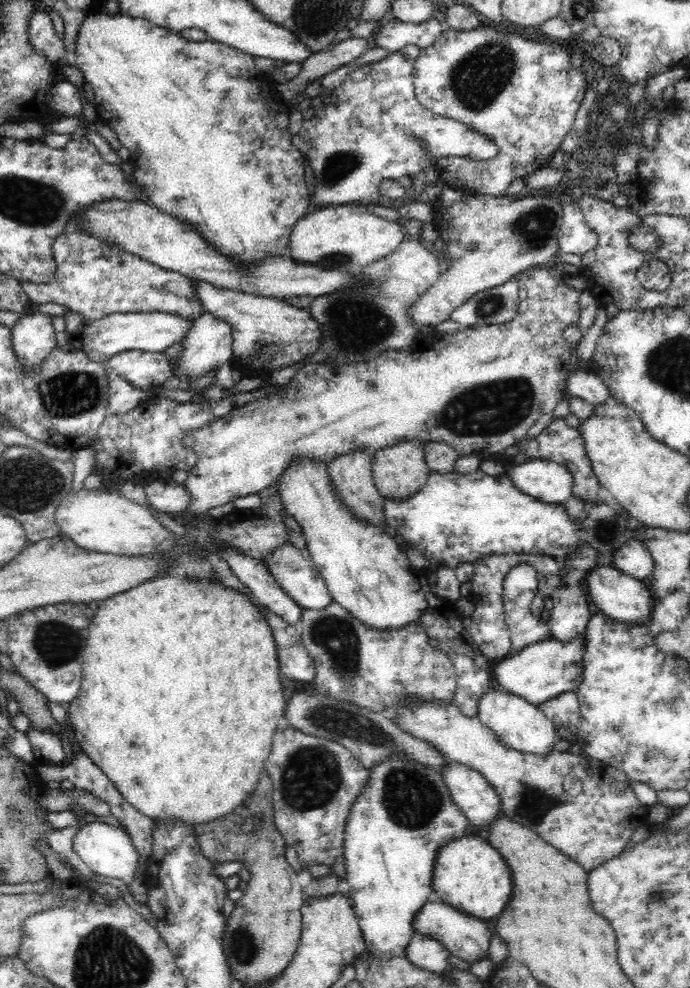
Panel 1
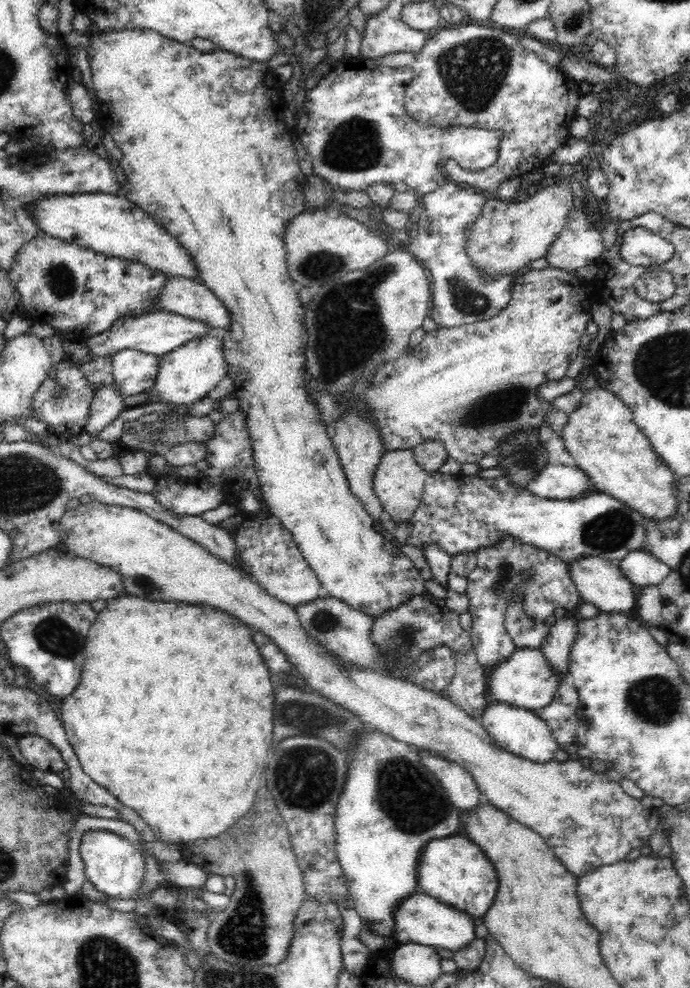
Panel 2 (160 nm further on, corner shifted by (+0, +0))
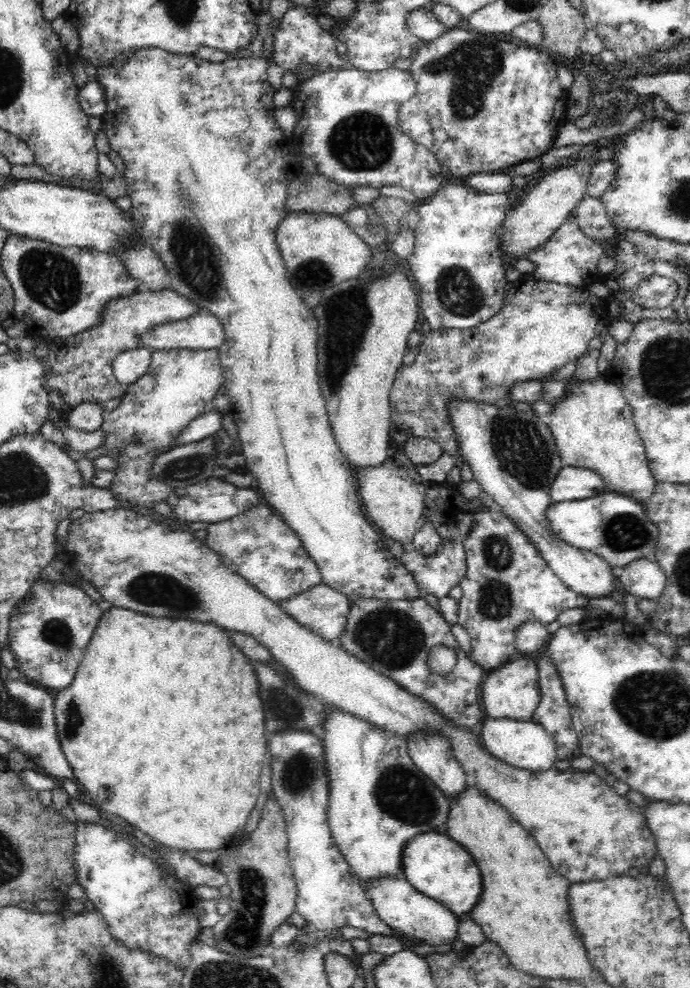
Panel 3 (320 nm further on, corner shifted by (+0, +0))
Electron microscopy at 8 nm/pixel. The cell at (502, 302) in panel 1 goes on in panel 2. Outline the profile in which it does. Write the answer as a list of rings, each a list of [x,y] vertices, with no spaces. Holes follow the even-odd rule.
[[[446,181],[436,190],[422,196],[421,205],[415,213],[411,225],[413,234],[407,244],[416,259],[424,263],[431,273],[431,302],[428,316],[439,326],[452,328],[472,324],[496,316],[510,302],[515,276],[484,280],[469,264],[465,252],[464,230],[491,196],[484,195],[476,189]]]

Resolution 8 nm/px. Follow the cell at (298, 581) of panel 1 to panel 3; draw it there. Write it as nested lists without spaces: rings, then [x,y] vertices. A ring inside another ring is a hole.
[[[258,504],[258,506],[252,506],[250,510],[236,514],[232,518],[226,518],[222,522],[208,524],[205,530],[208,536],[206,536],[204,544],[219,554],[224,566],[245,578],[250,586],[256,587],[256,590],[270,600],[286,601],[287,598],[295,597],[321,583],[320,569],[312,561],[312,557],[308,556],[308,551],[304,549],[300,538],[292,532],[292,529],[288,528],[284,519],[268,504]]]

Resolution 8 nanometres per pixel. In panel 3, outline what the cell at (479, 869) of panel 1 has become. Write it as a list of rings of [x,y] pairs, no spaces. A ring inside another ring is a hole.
[[[438,832],[422,834],[420,838],[411,838],[404,845],[402,861],[402,873],[406,881],[424,897],[435,899],[447,906],[456,917],[463,914],[469,915],[472,912],[472,906],[480,898],[482,878],[480,878],[478,866],[460,844],[456,844],[454,840]]]

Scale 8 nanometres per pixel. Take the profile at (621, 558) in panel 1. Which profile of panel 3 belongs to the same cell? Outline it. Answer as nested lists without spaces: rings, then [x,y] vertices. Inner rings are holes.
[[[653,557],[636,558],[626,566],[616,566],[614,574],[619,576],[620,586],[637,599],[658,598],[667,582],[665,572]]]

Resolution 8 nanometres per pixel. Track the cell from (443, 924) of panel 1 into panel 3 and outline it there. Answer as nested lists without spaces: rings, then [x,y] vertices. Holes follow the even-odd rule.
[[[403,873],[395,874],[395,877],[380,877],[378,882],[368,885],[365,893],[376,908],[376,915],[394,930],[431,946],[452,944],[457,938],[458,917],[447,906],[415,890]]]

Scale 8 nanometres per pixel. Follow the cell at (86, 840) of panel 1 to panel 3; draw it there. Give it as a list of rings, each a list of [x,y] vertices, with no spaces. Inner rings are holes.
[[[78,819],[76,823],[75,882],[84,888],[87,900],[108,920],[116,943],[164,956],[164,959],[174,960],[180,967],[187,968],[192,959],[189,944],[200,942],[200,918],[198,913],[191,914],[192,909],[201,906],[194,888],[175,875],[162,873],[154,860],[144,856],[114,829],[98,822]]]

